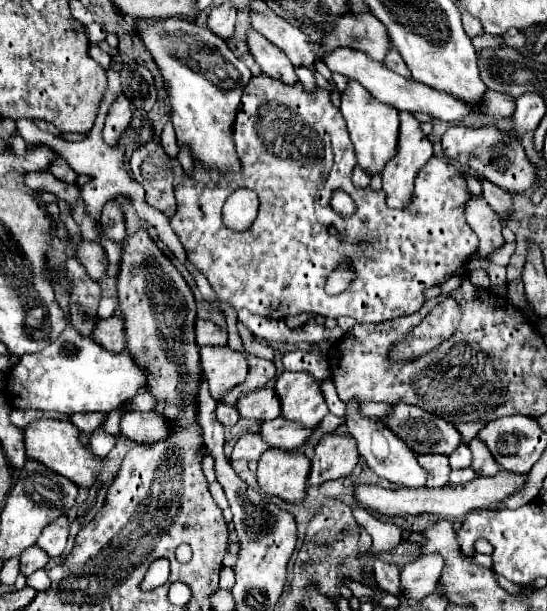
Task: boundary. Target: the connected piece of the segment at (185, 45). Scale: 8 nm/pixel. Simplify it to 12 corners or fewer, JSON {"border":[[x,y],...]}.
{"border":[[134,19],[180,143],[238,169],[250,69],[210,29]]}

